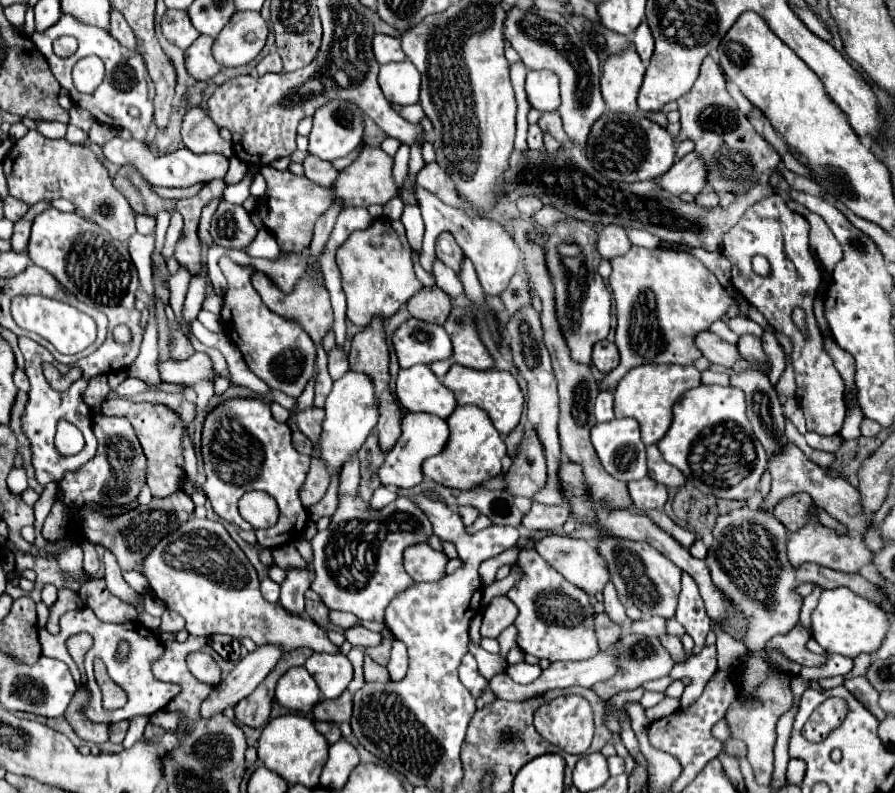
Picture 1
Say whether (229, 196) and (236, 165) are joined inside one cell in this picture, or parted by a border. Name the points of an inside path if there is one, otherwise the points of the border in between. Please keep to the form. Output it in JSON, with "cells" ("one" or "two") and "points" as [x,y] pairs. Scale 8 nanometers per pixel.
{"cells":"two","points":[[227,185],[237,184],[238,182],[241,182],[244,178],[246,178],[247,173],[250,172]]}

